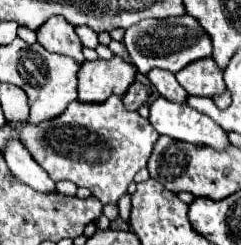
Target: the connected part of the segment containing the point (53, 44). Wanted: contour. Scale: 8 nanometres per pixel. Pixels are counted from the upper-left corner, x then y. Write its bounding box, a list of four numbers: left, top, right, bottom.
[38,17,86,65]

